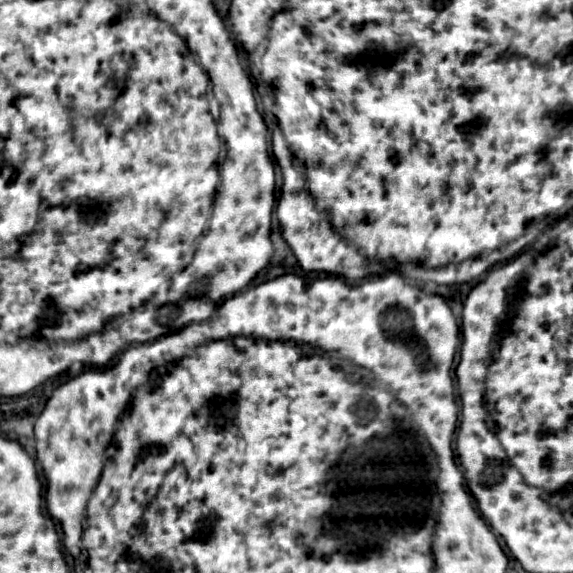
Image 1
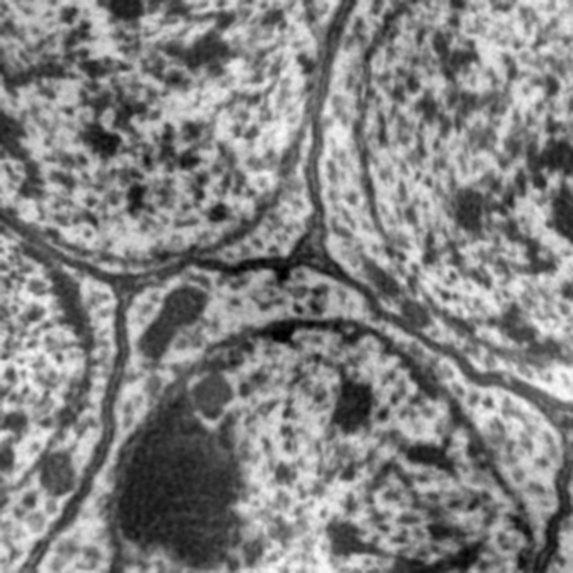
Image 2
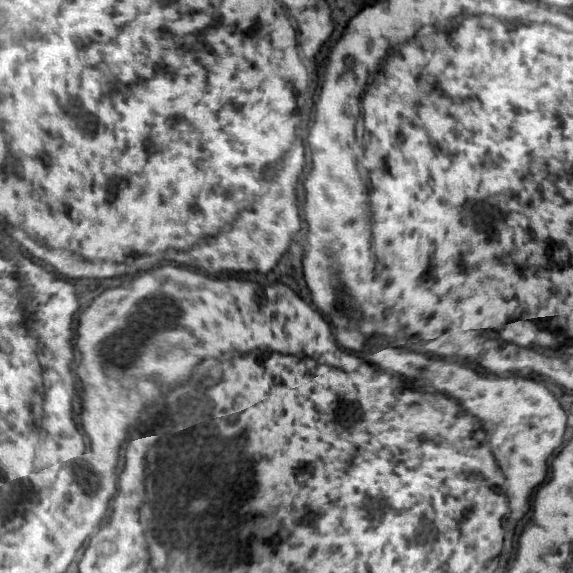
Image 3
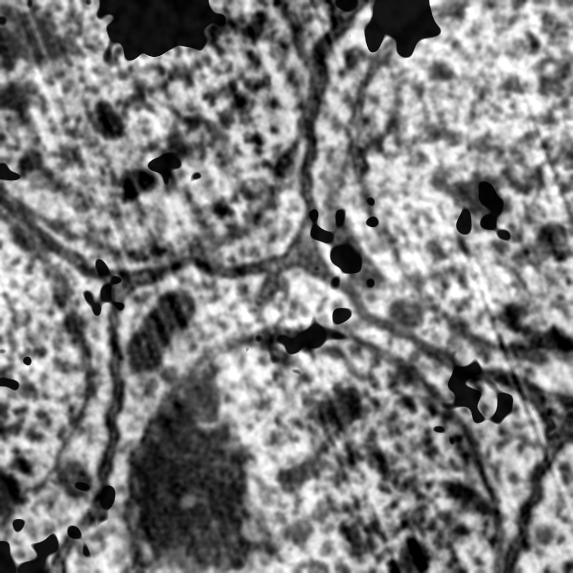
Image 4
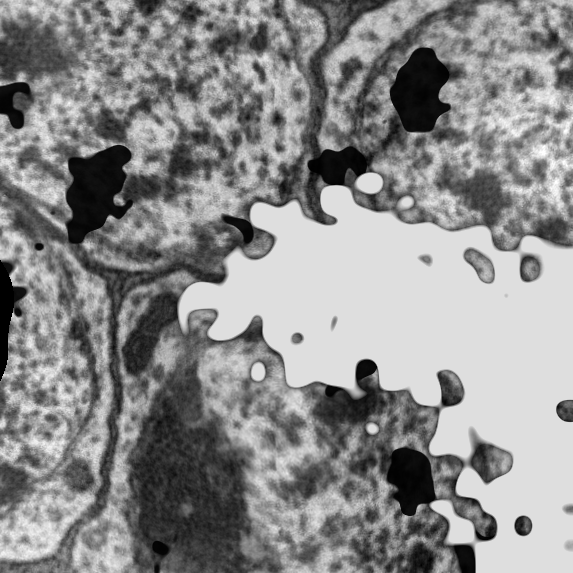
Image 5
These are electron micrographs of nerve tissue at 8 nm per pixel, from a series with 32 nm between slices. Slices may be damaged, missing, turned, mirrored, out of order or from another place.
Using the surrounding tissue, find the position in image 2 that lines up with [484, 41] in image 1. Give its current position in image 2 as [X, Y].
[74, 53]

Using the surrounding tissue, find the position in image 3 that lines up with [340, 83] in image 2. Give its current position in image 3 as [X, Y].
[331, 117]

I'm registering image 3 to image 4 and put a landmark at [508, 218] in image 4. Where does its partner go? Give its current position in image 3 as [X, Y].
[512, 230]

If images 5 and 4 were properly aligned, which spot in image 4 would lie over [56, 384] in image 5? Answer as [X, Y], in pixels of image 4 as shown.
[46, 376]

